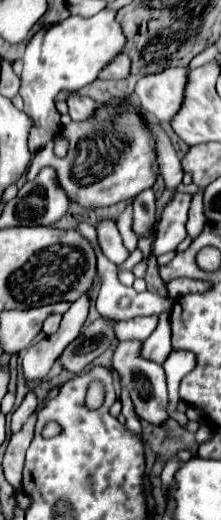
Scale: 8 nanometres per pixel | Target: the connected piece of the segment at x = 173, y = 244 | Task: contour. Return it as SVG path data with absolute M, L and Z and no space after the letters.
M177 192L173 200L165 206L161 220L157 224L157 238L153 244L155 256L167 254L171 250L177 250L177 246L183 242L185 224L187 224L187 212L191 206L191 194Z

